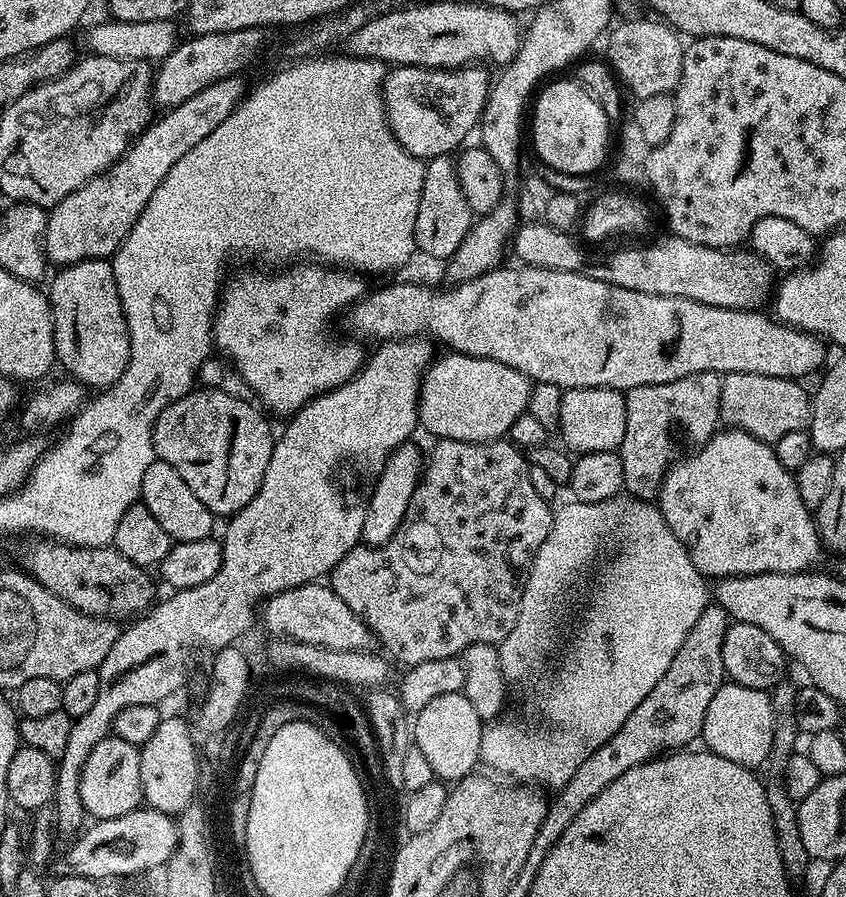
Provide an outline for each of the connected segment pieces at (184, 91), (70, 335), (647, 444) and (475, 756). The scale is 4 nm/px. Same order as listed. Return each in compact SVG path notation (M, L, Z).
M261 29L237 32L211 32L205 36L193 35L192 40L181 39L166 59L159 61L152 77L152 99L161 109L167 110L194 98L198 90L210 86L227 76L243 73L244 67L255 58L260 48Z
M107 259L83 260L77 264L65 264L52 280L52 292L47 293L52 305L52 325L59 367L64 367L71 379L92 390L111 388L122 378L130 358L130 338L122 302L118 298L118 286L114 282L112 265Z
M699 372L674 382L629 388L624 401L626 438L622 438L618 449L624 471L623 491L639 500L652 502L659 497L664 475L681 453L701 448L716 435L721 423L720 376L714 372Z
M463 692L454 694L442 694L442 698L434 698L434 702L422 706L422 710L415 713L414 723L410 728L410 736L414 741L414 746L422 750L426 762L430 762L430 770L433 777L439 778L444 782L455 782L461 780L463 776L473 775L475 764L481 763L480 743L482 742L482 730L484 724L481 721L478 710L470 706L470 698L466 698Z

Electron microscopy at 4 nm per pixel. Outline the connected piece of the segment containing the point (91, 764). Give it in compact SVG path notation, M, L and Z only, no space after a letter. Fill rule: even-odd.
M111 734L98 742L98 746L90 750L86 766L82 766L80 797L85 813L93 821L118 818L118 814L130 814L130 810L141 807L144 791L139 747L130 742L122 742L122 738Z

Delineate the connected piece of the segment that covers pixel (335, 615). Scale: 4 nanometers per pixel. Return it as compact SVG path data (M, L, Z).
M327 583L303 584L301 588L291 588L270 596L262 604L262 624L268 632L276 632L277 637L306 642L330 650L350 650L367 652L373 647L372 631L361 622L356 614L338 598L336 591Z

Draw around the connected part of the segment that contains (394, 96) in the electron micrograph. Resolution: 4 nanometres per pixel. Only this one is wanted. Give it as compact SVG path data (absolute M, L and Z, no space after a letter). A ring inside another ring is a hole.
M402 64L393 67L384 77L384 111L388 114L388 125L394 138L398 138L398 142L411 156L417 156L425 162L439 156L452 156L465 143L463 140L471 132L473 135L477 131L480 116L488 101L490 76L488 80L487 70L484 66L419 68Z

